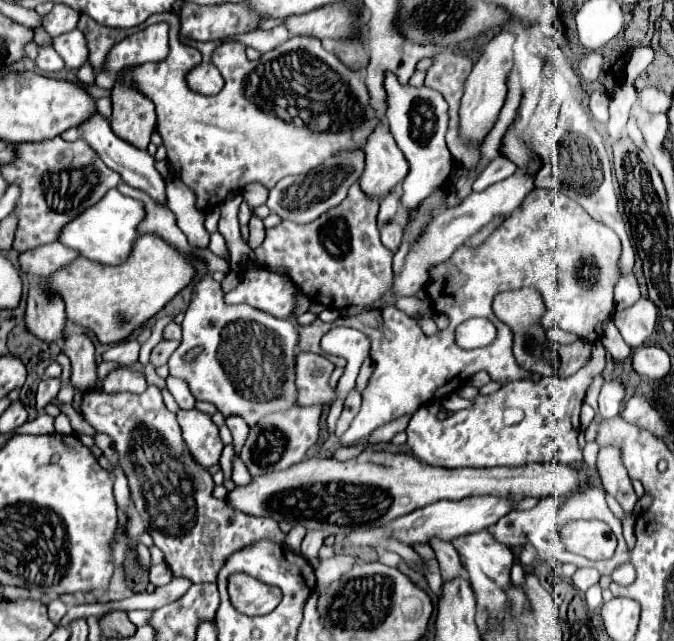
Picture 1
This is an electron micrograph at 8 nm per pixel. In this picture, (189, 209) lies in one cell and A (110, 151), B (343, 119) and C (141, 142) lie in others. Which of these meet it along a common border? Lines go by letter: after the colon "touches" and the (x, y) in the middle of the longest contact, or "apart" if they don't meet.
A: touches (165, 191)
B: touches (191, 189)
C: apart

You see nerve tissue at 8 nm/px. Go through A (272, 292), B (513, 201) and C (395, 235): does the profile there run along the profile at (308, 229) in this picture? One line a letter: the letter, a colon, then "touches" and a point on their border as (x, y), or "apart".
A: touches (282, 274)
B: touches (389, 288)
C: touches (382, 243)

